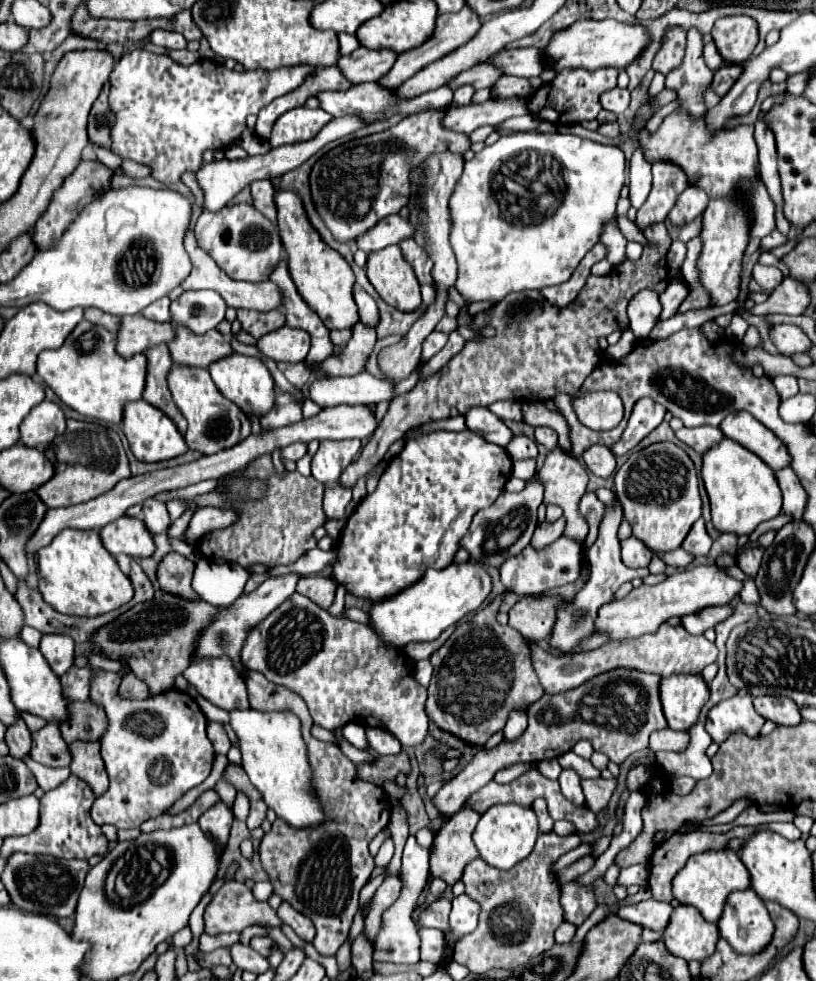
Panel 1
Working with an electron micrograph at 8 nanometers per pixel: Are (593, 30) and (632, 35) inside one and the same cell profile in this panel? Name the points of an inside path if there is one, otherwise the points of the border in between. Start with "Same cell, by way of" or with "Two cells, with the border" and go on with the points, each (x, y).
Same cell, by way of (613, 34)

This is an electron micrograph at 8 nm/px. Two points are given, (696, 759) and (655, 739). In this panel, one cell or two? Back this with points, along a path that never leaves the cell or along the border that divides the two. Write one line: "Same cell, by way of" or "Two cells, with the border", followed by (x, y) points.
Two cells, with the border (654, 753), (664, 750), (676, 752), (684, 751), (687, 748), (690, 739), (687, 731)

